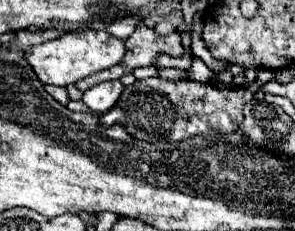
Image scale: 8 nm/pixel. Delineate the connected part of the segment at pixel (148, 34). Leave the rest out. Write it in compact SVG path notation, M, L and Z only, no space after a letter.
M140 22L134 30L134 34L124 42L126 44L126 56L118 66L112 66L108 70L96 72L88 78L82 78L80 82L76 82L76 88L86 92L88 88L104 82L104 80L118 80L128 72L134 72L134 68L142 68L142 66L154 66L156 58L160 54L168 54L174 58L180 58L184 54L180 36L168 34L168 36L158 36L152 28L146 28L144 22Z

